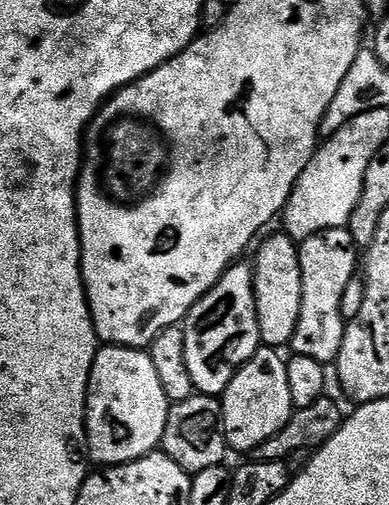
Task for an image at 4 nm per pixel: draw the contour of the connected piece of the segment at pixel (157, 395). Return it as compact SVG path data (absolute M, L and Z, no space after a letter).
M104 346L94 358L94 366L88 383L88 443L86 452L97 460L97 465L111 466L125 464L155 452L161 447L170 401L166 398L166 390L162 390L162 381L154 370L154 362L150 362L147 351L138 348L118 348Z

